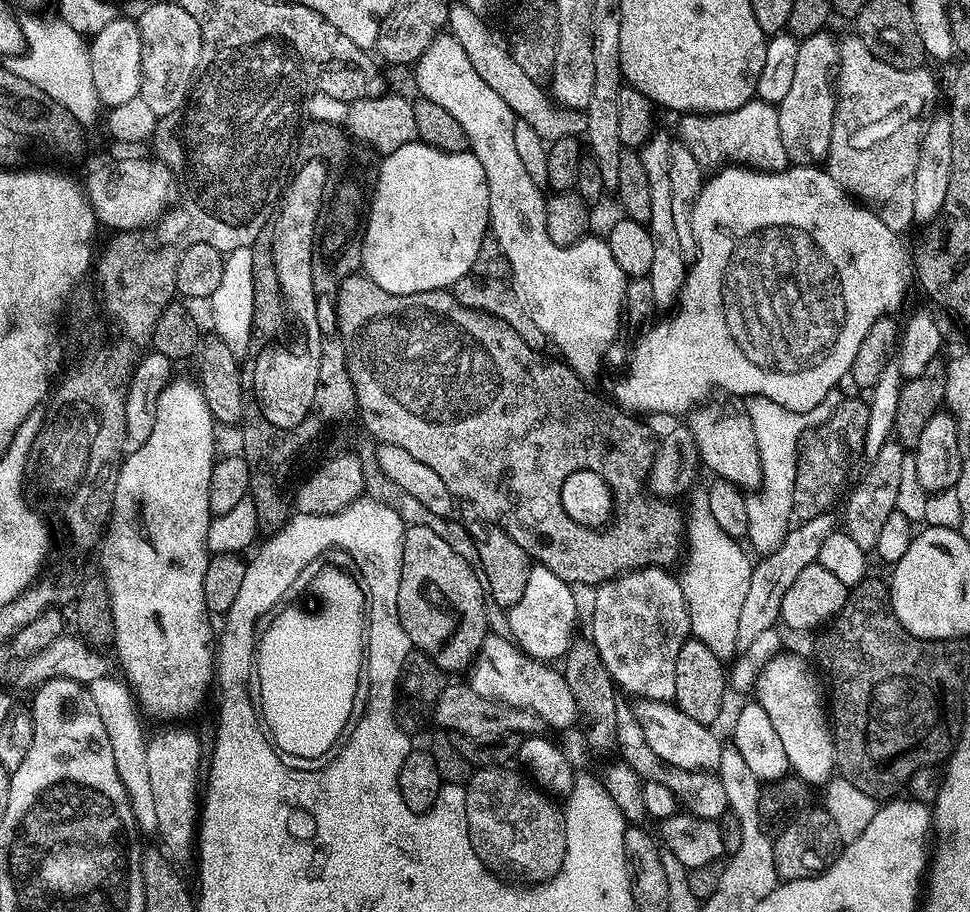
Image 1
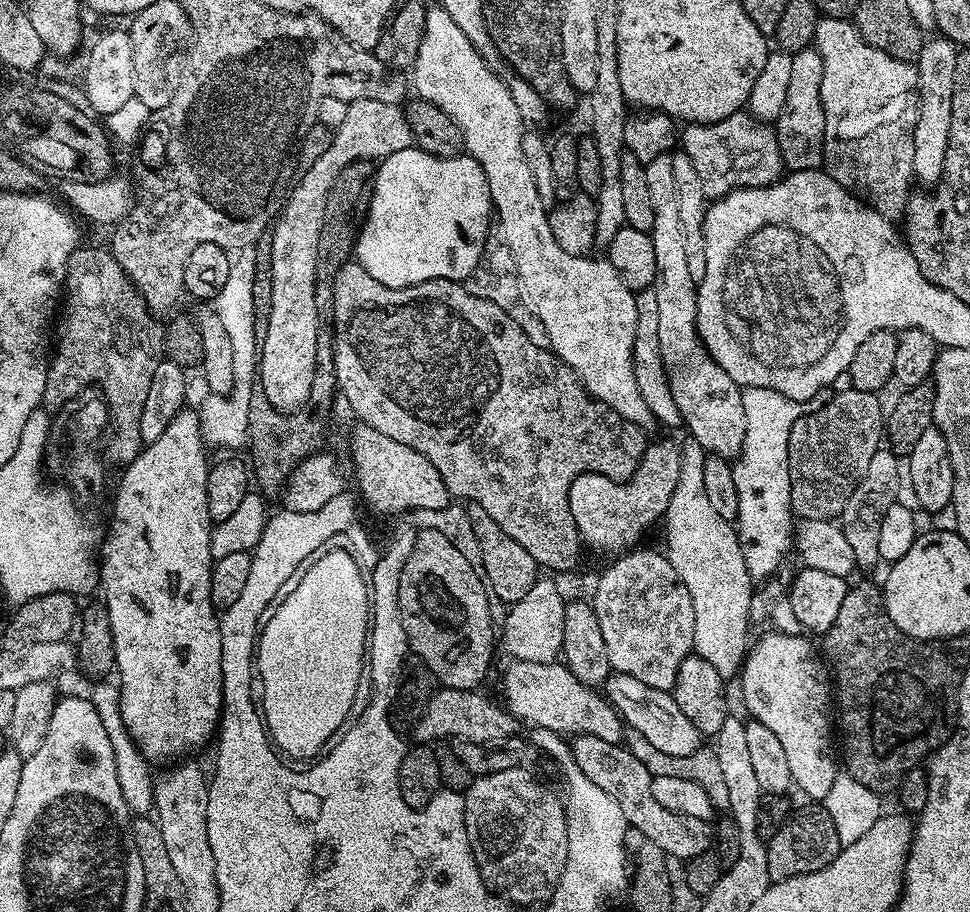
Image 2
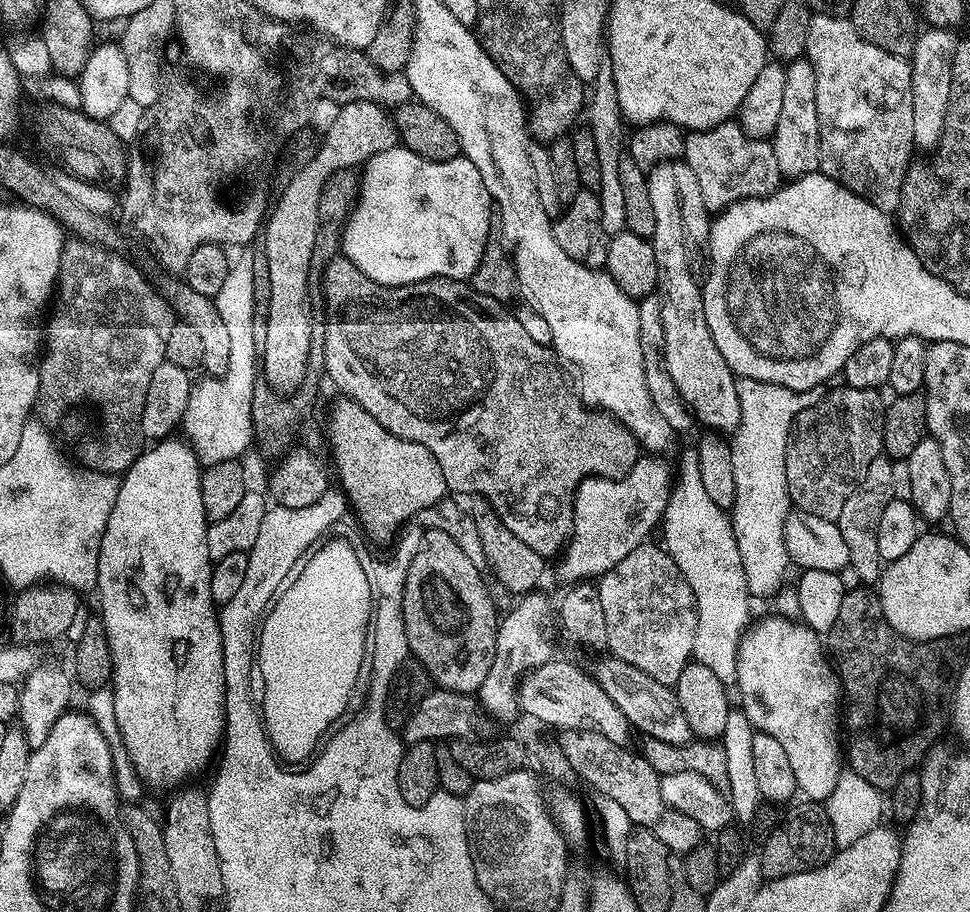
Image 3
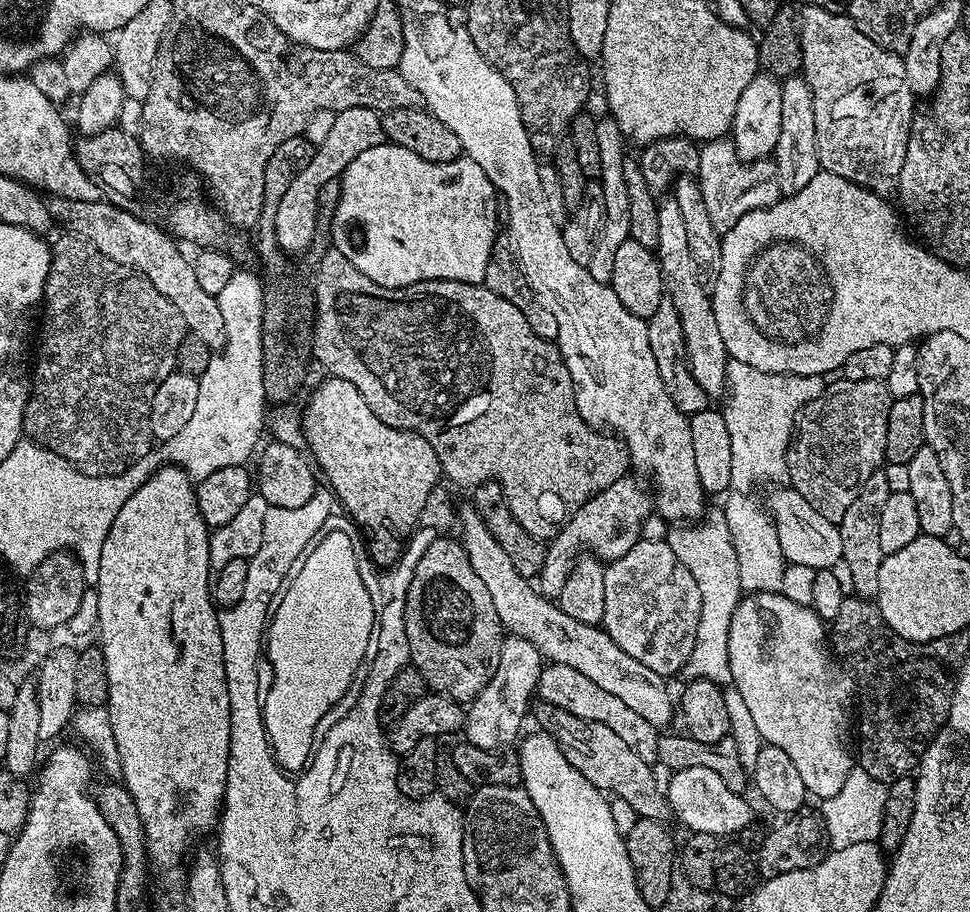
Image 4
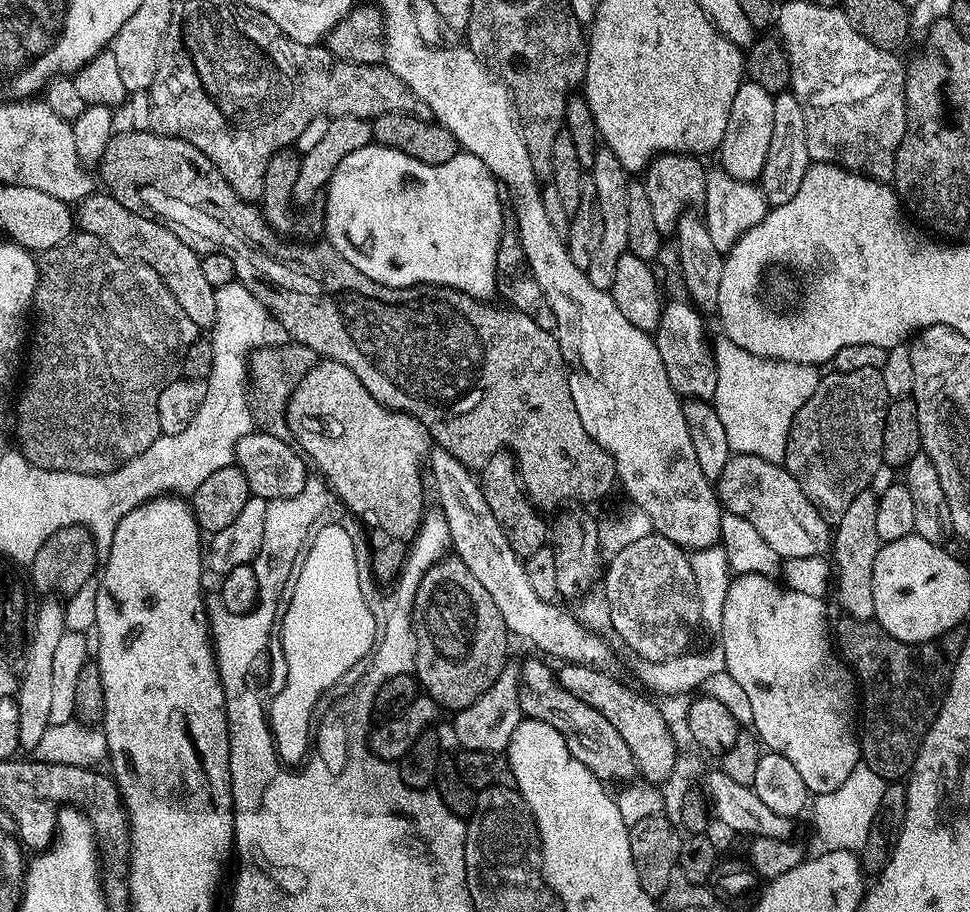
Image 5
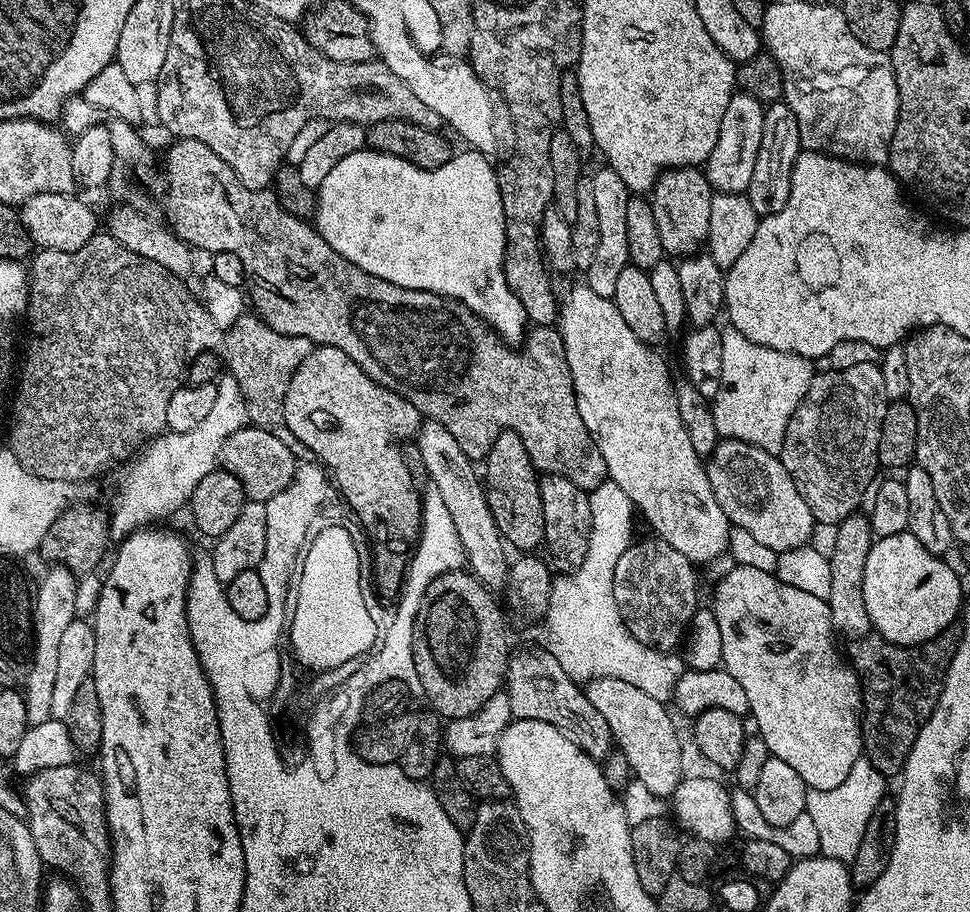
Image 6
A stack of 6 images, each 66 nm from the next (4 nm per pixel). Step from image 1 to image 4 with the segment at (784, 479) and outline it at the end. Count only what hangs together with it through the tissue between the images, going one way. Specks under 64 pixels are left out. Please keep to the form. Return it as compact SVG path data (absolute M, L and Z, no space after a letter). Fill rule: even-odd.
M729 359L724 374L726 399L722 405L726 431L730 433L732 488L752 488L767 480L783 481L788 474L788 445L800 408L823 394L823 376L791 376L754 370L746 362ZM733 491L722 511L729 524L730 542L738 558L738 578L740 587L745 593L778 592L782 586L782 576L786 561L782 554L782 544L778 542L776 526L772 523L765 505L744 492ZM733 495L733 496L732 496ZM732 496L732 497L731 497Z

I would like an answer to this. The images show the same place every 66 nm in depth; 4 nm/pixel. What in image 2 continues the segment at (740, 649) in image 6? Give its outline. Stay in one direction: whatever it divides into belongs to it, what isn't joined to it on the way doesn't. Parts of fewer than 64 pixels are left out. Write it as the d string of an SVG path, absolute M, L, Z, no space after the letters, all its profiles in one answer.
M768 632L757 644L755 641L744 658L744 667L740 669L738 685L740 684L740 692L744 695L744 704L748 707L747 715L751 719L762 722L762 726L768 727L786 749L793 785L797 789L800 787L812 799L809 801L824 802L830 794L830 788L834 785L838 773L838 756L837 753L836 756L832 753L834 688L821 657L818 652L816 657L811 642L807 640L809 637L804 636L791 636L788 632Z

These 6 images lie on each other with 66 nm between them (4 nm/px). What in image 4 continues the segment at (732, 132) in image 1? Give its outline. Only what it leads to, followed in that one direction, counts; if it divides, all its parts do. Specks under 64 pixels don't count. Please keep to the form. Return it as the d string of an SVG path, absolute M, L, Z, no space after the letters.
M721 138L719 140L705 140L699 145L700 157L694 176L700 181L702 190L702 202L706 206L706 214L710 214L710 222L716 227L717 233L723 234L733 228L746 214L750 214L759 208L768 208L781 199L780 187L776 174L775 163L771 159L766 160L740 160L736 148L731 139Z

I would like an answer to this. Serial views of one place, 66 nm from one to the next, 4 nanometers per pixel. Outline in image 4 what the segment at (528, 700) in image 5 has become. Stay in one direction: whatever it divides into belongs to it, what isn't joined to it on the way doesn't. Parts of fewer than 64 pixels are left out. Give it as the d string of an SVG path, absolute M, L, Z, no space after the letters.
M543 702L535 705L534 720L535 716L540 723L537 725L557 740L568 761L580 770L586 782L617 800L625 800L635 810L637 817L663 821L664 815L669 815L665 793L661 785L660 788L656 785L656 776L652 773L653 765L630 750L630 746L626 746L626 742L622 742L622 738L618 738L610 726L597 720L583 720L566 710L555 708L553 704Z

